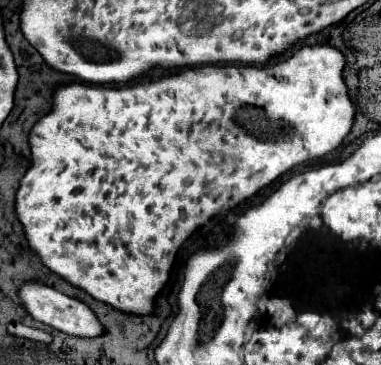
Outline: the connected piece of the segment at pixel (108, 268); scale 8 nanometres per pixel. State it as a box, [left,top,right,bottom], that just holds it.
[16,45,356,315]

